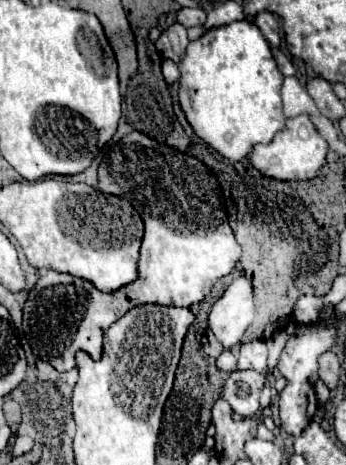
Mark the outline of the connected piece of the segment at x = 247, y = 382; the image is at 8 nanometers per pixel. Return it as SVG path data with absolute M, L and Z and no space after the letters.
M233 371L223 387L223 399L241 417L251 417L259 411L259 395L265 377L257 371Z

